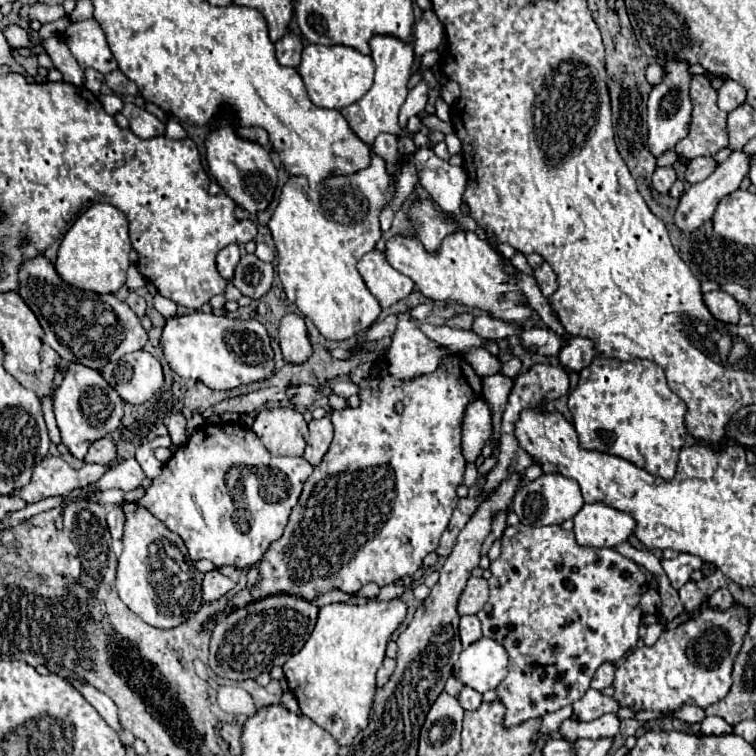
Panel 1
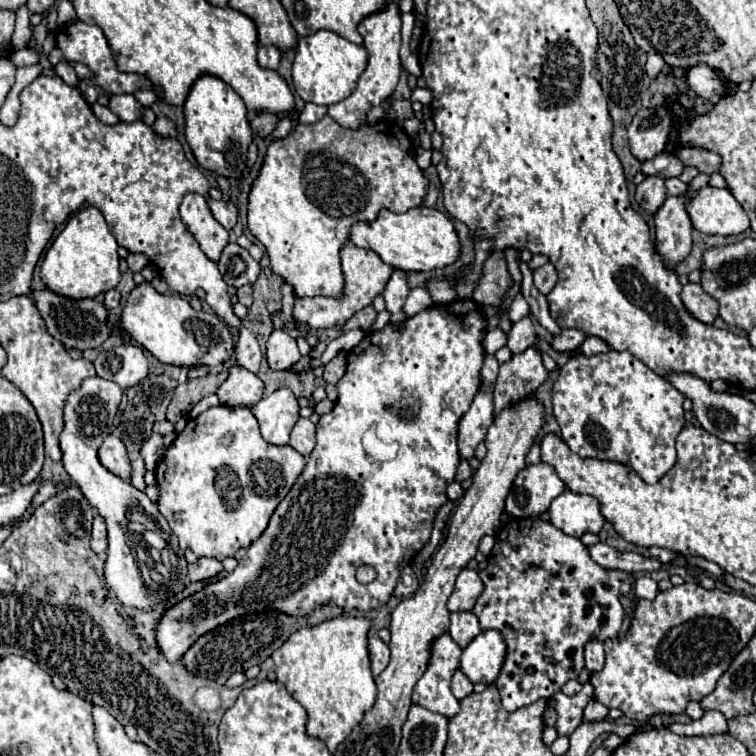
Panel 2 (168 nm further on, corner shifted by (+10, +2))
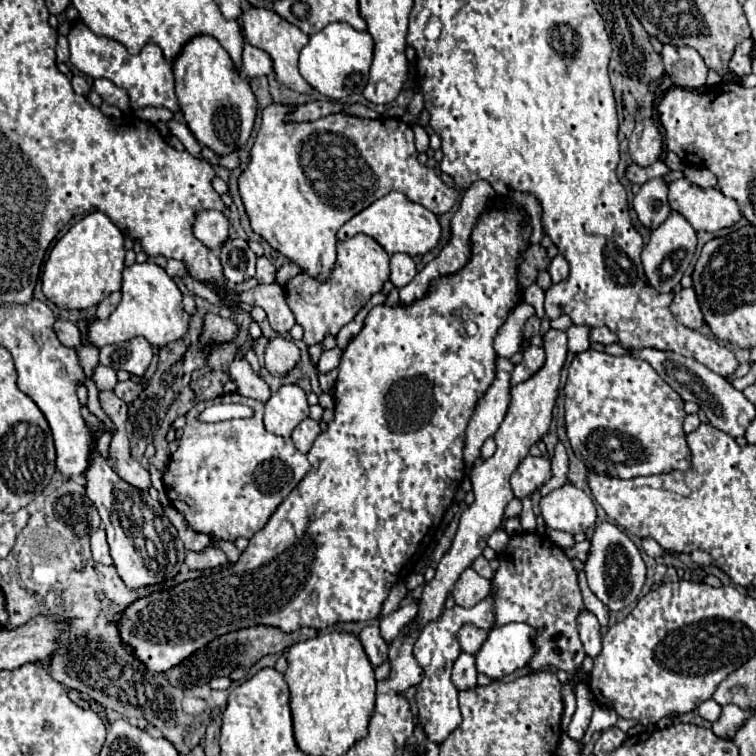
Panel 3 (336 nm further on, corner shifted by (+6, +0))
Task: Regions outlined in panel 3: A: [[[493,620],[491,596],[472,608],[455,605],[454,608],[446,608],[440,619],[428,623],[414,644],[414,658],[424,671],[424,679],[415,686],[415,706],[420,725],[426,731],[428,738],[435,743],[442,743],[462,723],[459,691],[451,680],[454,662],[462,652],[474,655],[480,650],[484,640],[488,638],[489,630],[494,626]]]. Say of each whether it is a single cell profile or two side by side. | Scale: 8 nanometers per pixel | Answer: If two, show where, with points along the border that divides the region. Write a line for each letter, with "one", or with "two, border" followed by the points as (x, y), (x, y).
A: two, border (488, 631), (471, 622), (466, 622), (457, 631), (456, 635), (460, 648), (463, 651)

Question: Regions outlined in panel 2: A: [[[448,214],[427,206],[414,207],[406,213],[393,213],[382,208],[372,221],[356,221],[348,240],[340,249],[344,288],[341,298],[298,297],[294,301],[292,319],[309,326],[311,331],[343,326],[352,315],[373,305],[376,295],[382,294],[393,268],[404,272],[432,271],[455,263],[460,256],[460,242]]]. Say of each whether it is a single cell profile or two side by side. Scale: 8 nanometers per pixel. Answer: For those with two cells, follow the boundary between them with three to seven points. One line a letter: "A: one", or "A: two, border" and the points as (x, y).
A: two, border (349, 242), (360, 247), (370, 248), (392, 268)

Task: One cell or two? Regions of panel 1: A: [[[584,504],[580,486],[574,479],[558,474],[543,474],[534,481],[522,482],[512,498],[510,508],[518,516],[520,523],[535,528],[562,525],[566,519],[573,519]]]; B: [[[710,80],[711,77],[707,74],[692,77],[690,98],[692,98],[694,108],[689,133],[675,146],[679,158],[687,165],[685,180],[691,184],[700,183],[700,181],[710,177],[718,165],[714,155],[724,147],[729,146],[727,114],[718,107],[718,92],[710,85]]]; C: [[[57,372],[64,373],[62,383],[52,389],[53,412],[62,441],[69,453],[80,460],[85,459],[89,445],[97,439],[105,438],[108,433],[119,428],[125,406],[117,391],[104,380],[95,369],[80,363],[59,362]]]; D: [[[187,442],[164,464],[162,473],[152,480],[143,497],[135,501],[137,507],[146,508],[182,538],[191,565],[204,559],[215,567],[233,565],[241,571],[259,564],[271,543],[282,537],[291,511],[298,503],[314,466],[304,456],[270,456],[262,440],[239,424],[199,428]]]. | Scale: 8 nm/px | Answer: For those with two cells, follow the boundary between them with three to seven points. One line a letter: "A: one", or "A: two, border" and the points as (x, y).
A: one
B: two, border (713, 156), (698, 156), (691, 158), (686, 163)
C: one
D: one

